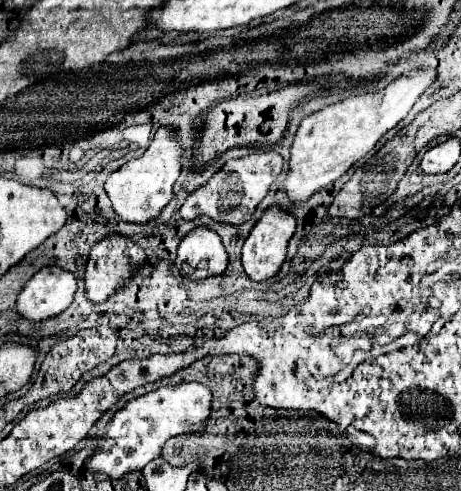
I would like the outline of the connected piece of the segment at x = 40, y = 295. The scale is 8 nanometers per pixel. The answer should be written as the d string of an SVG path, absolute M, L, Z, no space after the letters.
M56 265L42 267L20 291L16 311L30 321L54 317L68 309L76 289L78 279L70 271Z

